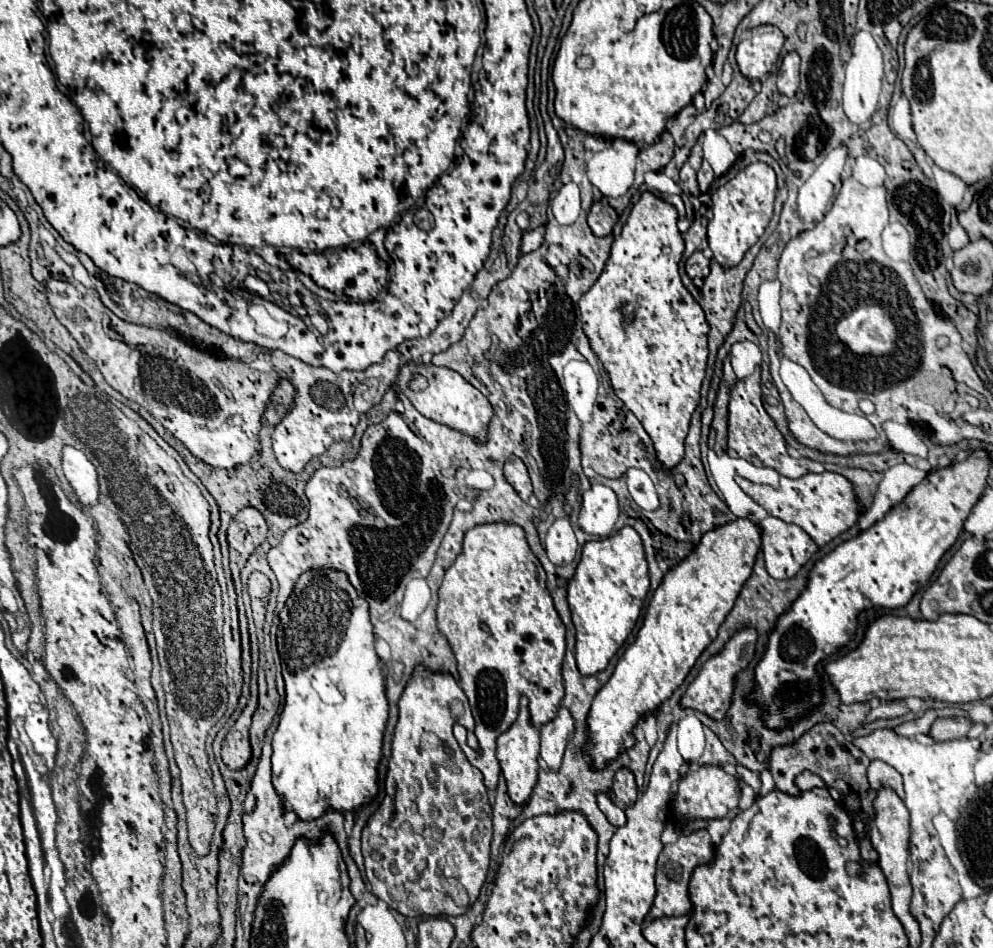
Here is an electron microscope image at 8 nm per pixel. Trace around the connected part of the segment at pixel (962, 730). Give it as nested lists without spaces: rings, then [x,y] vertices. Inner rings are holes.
[[[937,718],[931,724],[929,736],[935,742],[943,742],[943,740],[957,740],[963,738],[967,734],[967,730],[971,728],[971,720],[969,718]]]

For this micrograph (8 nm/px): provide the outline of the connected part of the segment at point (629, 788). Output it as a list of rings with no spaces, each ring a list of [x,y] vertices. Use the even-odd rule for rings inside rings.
[[[619,768],[613,778],[613,794],[617,804],[631,806],[637,800],[637,784],[635,776],[629,768]]]

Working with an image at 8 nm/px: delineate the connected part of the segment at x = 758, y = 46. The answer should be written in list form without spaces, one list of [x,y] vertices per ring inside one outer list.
[[[777,26],[751,28],[747,38],[739,42],[735,54],[741,74],[749,80],[761,80],[767,76],[779,58],[783,42],[785,36]]]

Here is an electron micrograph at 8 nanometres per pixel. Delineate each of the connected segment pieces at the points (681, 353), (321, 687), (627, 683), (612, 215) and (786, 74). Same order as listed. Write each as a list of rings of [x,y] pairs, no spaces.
[[[643,192],[639,202],[633,204],[631,208],[631,214],[621,230],[621,236],[619,240],[613,242],[611,246],[611,254],[609,254],[609,260],[599,276],[599,280],[591,286],[591,290],[579,300],[579,308],[581,308],[581,320],[583,320],[583,330],[587,334],[587,338],[591,340],[591,348],[595,350],[595,354],[599,356],[601,364],[605,366],[609,378],[611,378],[611,386],[615,390],[615,394],[625,402],[625,406],[637,416],[637,420],[643,424],[645,432],[651,436],[653,440],[653,446],[655,446],[655,452],[657,452],[657,460],[661,462],[661,466],[665,470],[673,470],[679,462],[681,462],[681,456],[683,456],[683,450],[685,450],[685,436],[687,436],[687,430],[689,430],[689,420],[691,420],[691,414],[693,410],[697,408],[699,404],[699,388],[701,388],[701,380],[705,378],[705,366],[707,366],[707,332],[709,332],[709,326],[707,326],[707,320],[705,320],[705,314],[701,310],[701,306],[693,300],[693,296],[689,294],[689,290],[683,286],[681,278],[679,278],[679,260],[683,256],[683,238],[681,238],[681,232],[677,230],[677,210],[675,206],[671,206],[669,202],[665,202],[663,198],[655,196],[653,192]]]
[[[311,568],[309,572],[303,572],[299,576],[289,600],[279,612],[279,626],[277,626],[277,648],[285,680],[285,706],[279,716],[279,726],[273,734],[273,786],[283,796],[283,806],[295,810],[295,814],[303,820],[323,816],[323,810],[327,806],[341,812],[357,810],[361,804],[369,802],[377,794],[377,764],[381,760],[381,742],[387,724],[387,686],[385,686],[385,672],[379,666],[375,644],[377,640],[373,634],[373,624],[369,620],[369,602],[353,588],[353,584],[349,584],[345,572],[337,572],[335,568]]]
[[[739,518],[735,522],[727,522],[723,526],[705,532],[701,544],[697,544],[697,548],[693,548],[693,552],[689,552],[689,556],[685,556],[681,564],[673,566],[665,574],[665,580],[661,580],[661,588],[653,592],[647,616],[643,620],[641,630],[637,632],[637,640],[625,650],[609,682],[593,698],[593,706],[587,718],[589,744],[585,746],[585,752],[593,756],[595,768],[603,768],[623,748],[631,748],[635,742],[631,736],[631,728],[643,718],[643,714],[657,710],[659,702],[667,700],[683,684],[695,660],[715,640],[721,622],[731,612],[743,584],[749,580],[753,572],[755,556],[759,550],[761,550],[761,526],[751,522],[749,518]]]
[[[597,200],[591,204],[591,210],[587,214],[587,222],[589,222],[595,236],[607,236],[607,234],[611,234],[613,226],[617,222],[617,212],[609,202]]]
[[[787,52],[777,74],[777,88],[781,94],[793,96],[797,92],[797,86],[799,86],[799,56],[797,52]]]

